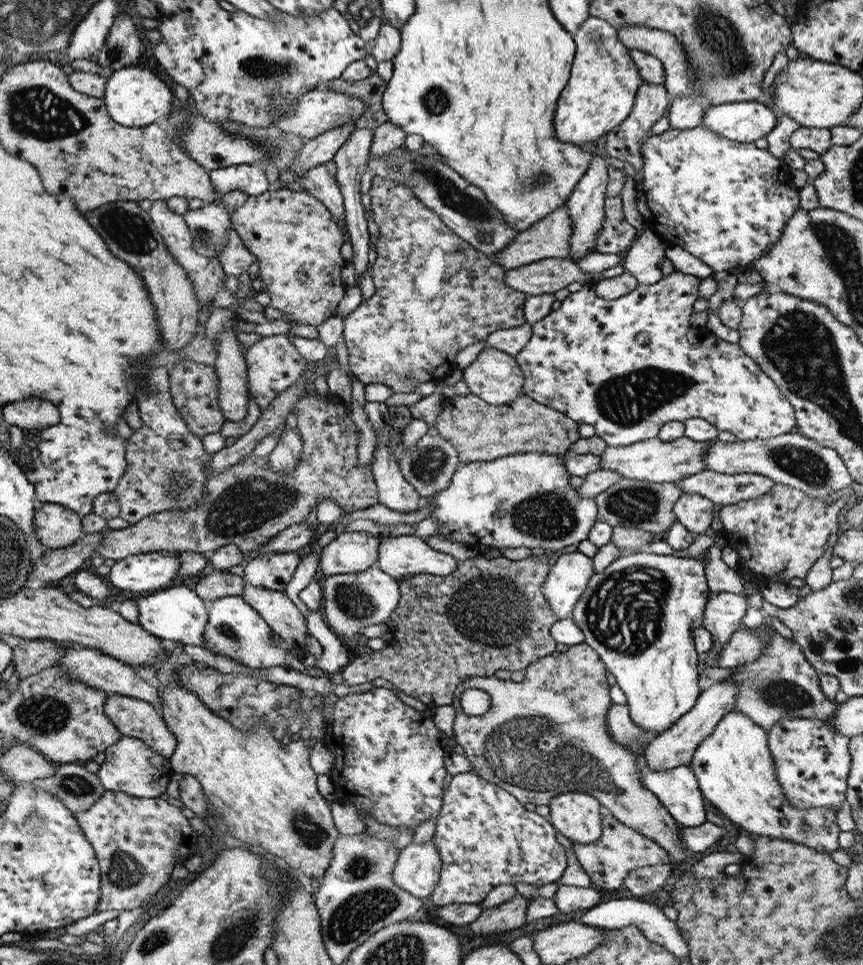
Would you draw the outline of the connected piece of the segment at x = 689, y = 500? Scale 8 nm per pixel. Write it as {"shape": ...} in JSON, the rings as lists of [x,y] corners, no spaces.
{"shape":[[[682,493],[673,512],[676,520],[696,536],[708,533],[712,526],[712,508],[714,503],[698,493]]]}

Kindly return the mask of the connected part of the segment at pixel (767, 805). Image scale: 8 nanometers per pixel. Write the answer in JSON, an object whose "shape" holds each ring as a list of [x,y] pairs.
{"shape":[[[737,711],[726,714],[712,734],[696,748],[689,764],[703,796],[732,822],[748,832],[780,839],[832,853],[839,849],[836,809],[830,807],[794,807],[778,781],[774,758],[768,749],[768,735],[760,725]]]}

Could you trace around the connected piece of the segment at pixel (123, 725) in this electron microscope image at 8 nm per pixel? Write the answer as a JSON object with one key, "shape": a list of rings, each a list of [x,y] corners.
{"shape":[[[111,694],[107,699],[106,714],[123,736],[142,739],[167,757],[176,750],[176,737],[167,728],[160,712],[149,702]]]}

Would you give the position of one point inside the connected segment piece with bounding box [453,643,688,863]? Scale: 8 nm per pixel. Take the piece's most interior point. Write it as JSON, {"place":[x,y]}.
{"place":[547,736]}

